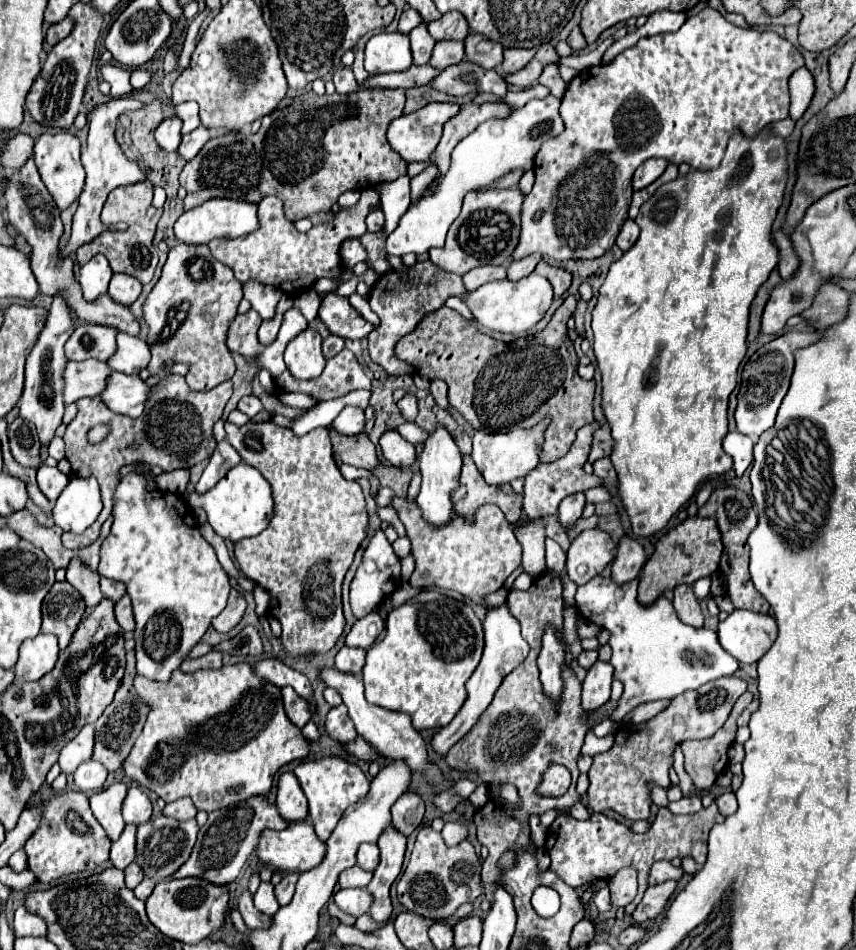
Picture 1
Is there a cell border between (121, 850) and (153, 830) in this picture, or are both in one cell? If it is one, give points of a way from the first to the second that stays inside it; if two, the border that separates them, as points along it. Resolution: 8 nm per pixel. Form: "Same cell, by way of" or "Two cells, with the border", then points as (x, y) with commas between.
Two cells, with the border (135, 862), (137, 826)

